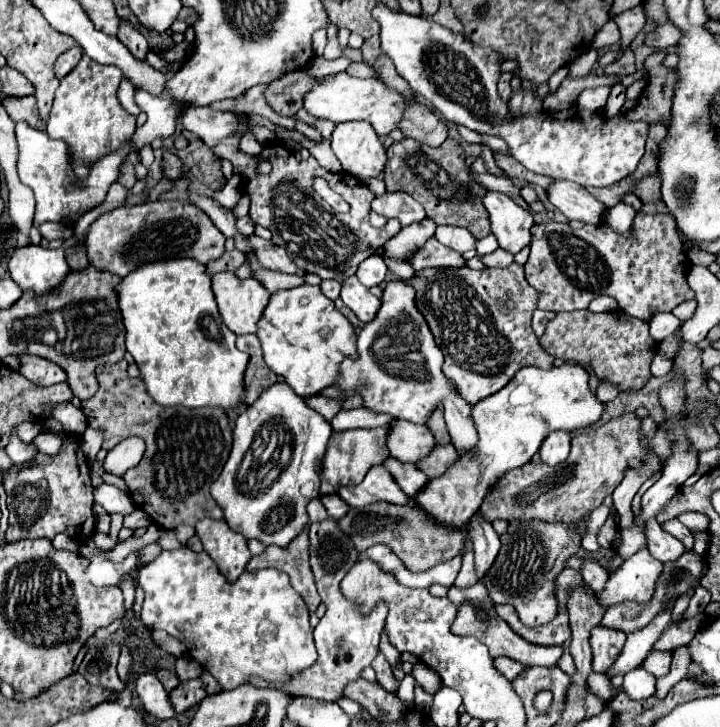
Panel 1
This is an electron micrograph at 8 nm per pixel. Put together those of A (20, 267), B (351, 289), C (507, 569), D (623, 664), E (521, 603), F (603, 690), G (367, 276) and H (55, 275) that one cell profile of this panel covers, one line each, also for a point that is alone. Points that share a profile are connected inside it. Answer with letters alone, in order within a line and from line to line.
A H
B
C E
D
F
G

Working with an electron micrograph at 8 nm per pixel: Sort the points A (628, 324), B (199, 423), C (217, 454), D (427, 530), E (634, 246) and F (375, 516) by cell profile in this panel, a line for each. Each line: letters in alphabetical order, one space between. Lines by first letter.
A
B C
D F
E

